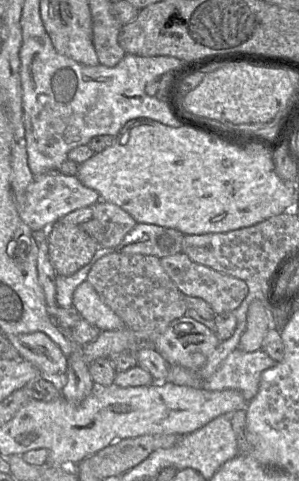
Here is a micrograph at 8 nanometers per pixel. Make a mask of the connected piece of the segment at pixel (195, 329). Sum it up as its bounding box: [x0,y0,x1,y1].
[153,318,220,370]

